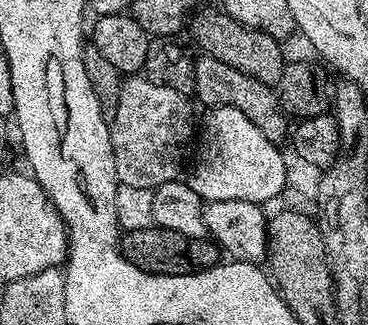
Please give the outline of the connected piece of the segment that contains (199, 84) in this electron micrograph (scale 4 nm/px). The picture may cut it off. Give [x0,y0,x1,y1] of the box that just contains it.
[193,55,291,143]

